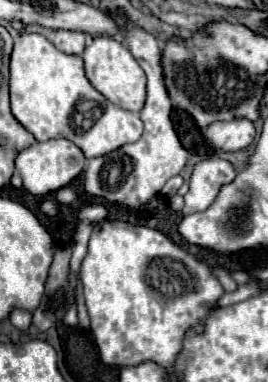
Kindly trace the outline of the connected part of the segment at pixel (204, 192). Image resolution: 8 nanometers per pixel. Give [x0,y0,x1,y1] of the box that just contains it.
[184,157,234,215]

